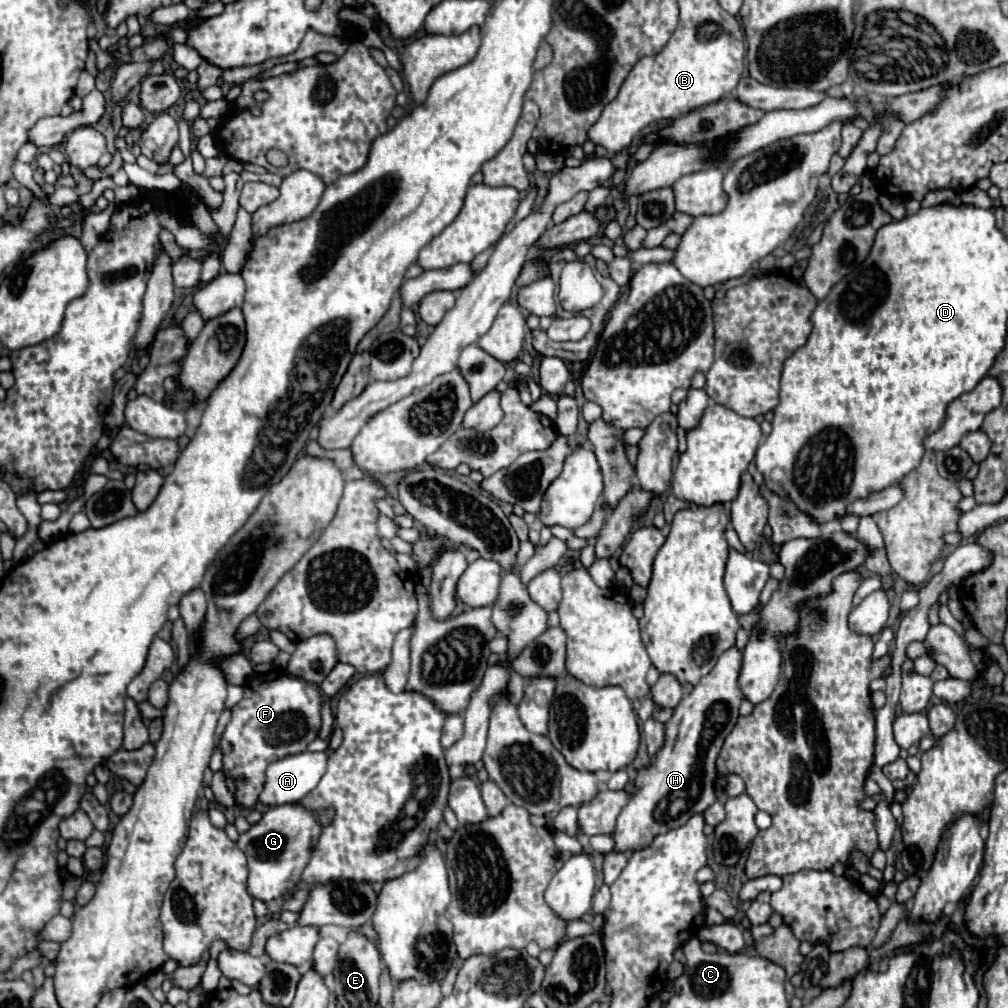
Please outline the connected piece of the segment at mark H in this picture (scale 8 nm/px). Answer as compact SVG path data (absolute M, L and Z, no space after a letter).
M737 646L723 652L715 668L699 680L691 694L683 696L671 720L665 724L665 746L655 754L651 764L643 768L635 780L635 794L621 810L615 824L613 852L635 852L647 848L651 840L671 828L683 826L691 816L701 814L715 800L715 760L725 736L737 723L743 692L739 692L739 672L743 654Z

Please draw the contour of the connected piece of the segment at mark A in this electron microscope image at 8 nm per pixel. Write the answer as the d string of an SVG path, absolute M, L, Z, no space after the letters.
M301 752L283 760L271 762L267 768L267 782L259 796L265 806L281 806L299 802L321 780L327 768L325 752Z

